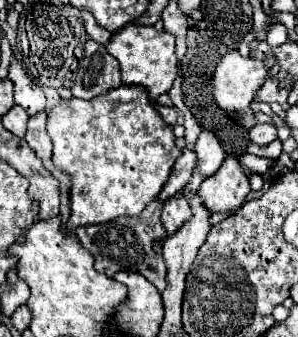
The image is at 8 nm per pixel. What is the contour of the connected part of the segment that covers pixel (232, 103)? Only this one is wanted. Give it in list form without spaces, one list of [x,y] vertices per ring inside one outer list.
[[[229,47],[229,51],[215,67],[209,83],[215,103],[225,111],[247,109],[253,101],[255,89],[259,89],[265,75],[267,67],[263,65],[263,61],[243,57],[237,49]]]

